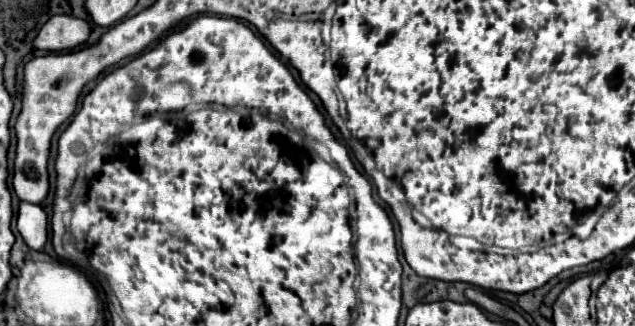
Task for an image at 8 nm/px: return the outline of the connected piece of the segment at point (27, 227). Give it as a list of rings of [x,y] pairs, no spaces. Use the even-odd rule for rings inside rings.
[[[31,203],[19,205],[17,229],[31,249],[43,251],[47,243],[47,215],[39,205],[31,205]]]

